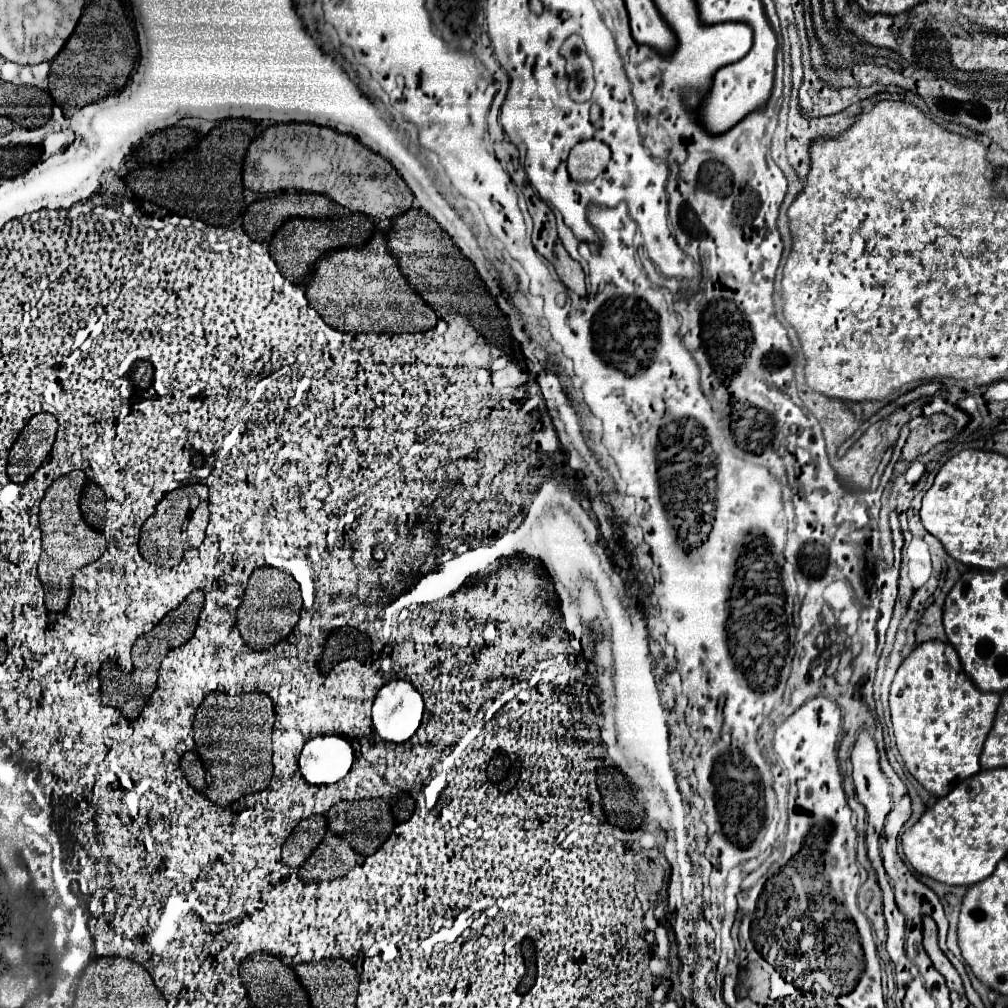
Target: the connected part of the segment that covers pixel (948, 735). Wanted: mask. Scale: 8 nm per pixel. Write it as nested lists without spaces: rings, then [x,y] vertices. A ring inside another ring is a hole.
[[[928,641],[918,645],[904,665],[896,671],[890,685],[890,715],[896,737],[896,747],[902,755],[904,765],[912,777],[934,797],[946,797],[960,781],[976,775],[980,771],[980,753],[988,731],[992,729],[996,709],[1000,705],[998,693],[984,693],[972,685],[968,675],[960,665],[960,657],[950,643]]]

